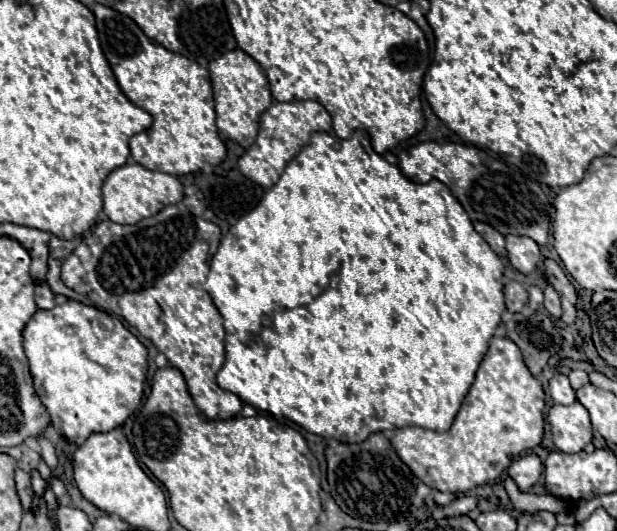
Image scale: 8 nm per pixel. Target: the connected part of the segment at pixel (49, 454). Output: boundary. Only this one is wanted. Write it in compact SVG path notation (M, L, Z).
M40 435L40 437L38 437L38 443L40 443L40 447L42 447L42 459L44 459L44 461L46 461L46 465L54 471L54 469L56 469L56 465L58 465L58 461L56 461L56 453L54 453L52 443L50 443L44 435Z

